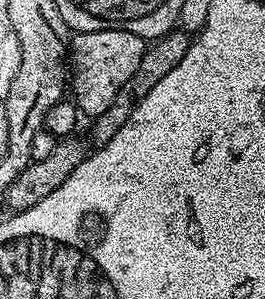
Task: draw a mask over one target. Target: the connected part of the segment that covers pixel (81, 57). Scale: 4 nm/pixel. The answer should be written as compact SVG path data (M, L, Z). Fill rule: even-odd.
M103 29L76 33L70 41L69 82L71 98L82 115L96 118L114 102L119 88L133 78L139 61L147 49L146 39L121 29Z

